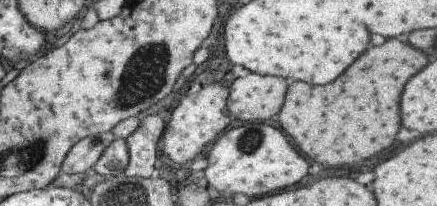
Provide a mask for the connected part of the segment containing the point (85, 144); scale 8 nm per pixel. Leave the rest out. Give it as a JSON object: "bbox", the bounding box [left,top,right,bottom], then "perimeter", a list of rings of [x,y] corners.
{"bbox":[59,132,116,174],"perimeter":[[[112,132],[86,136],[68,150],[59,167],[60,174],[84,174],[93,167],[104,148],[116,139]]]}

